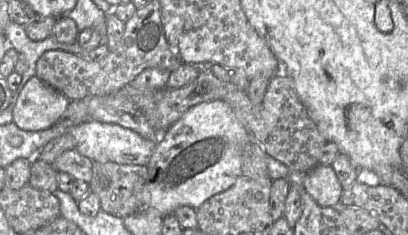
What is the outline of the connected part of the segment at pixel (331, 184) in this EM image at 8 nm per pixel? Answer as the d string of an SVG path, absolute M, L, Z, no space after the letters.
M318 164L303 177L303 186L322 207L338 207L343 191L331 165Z

